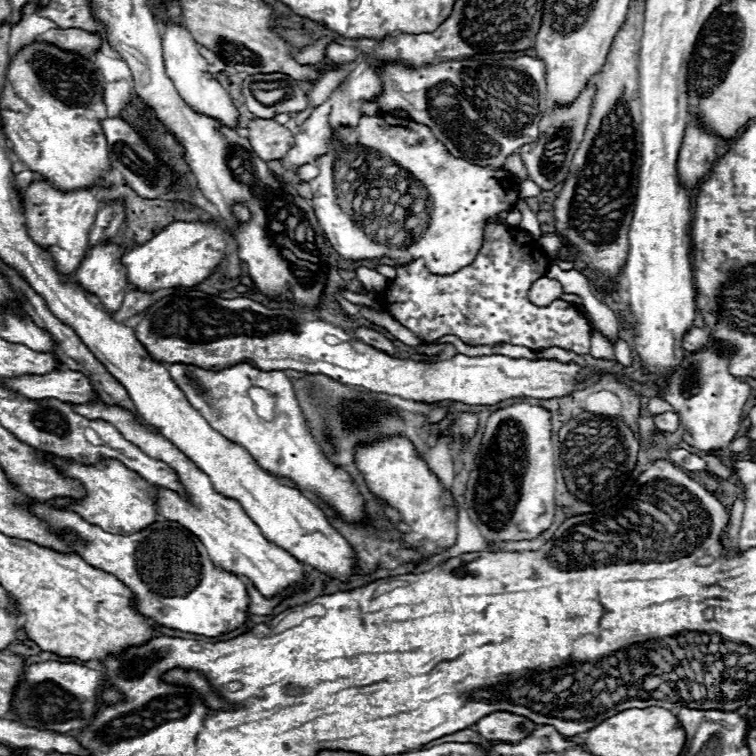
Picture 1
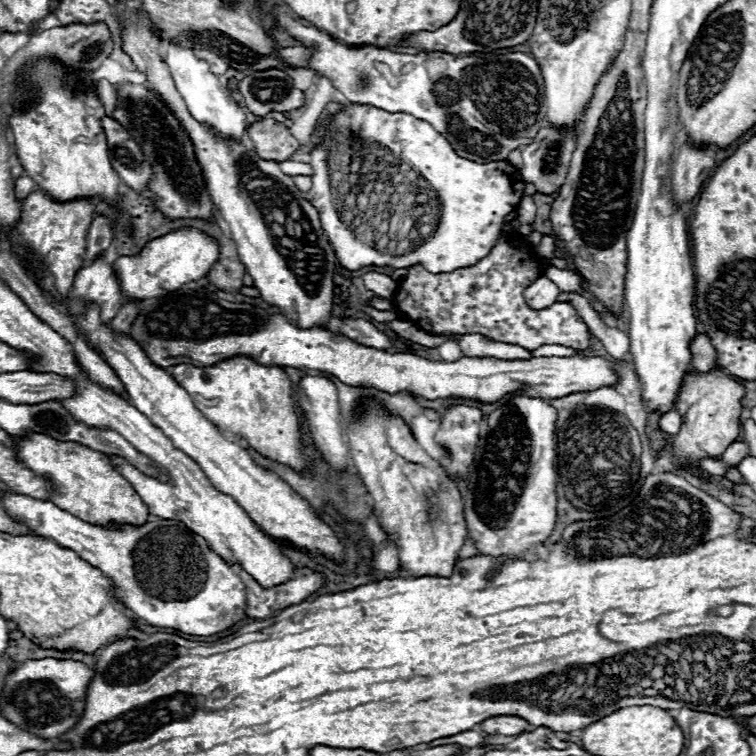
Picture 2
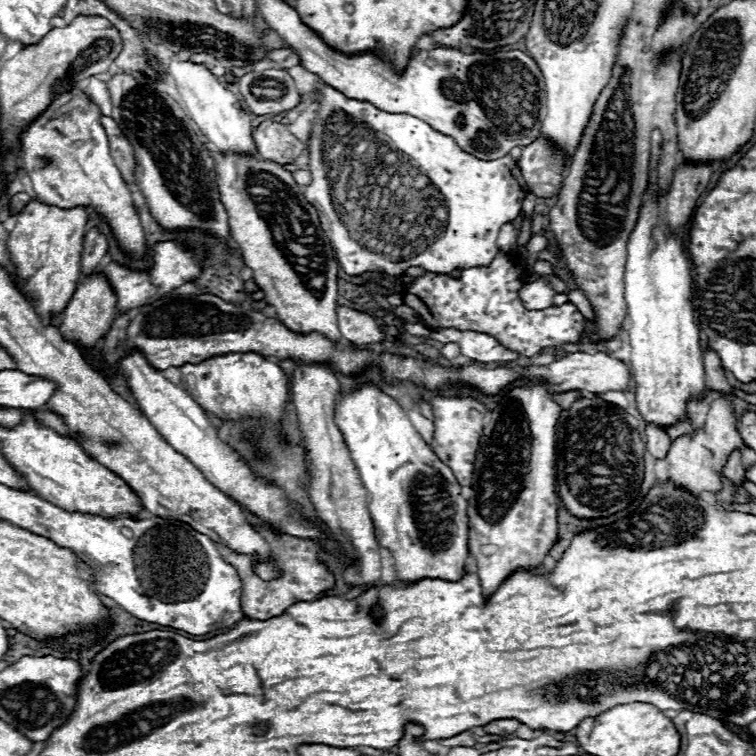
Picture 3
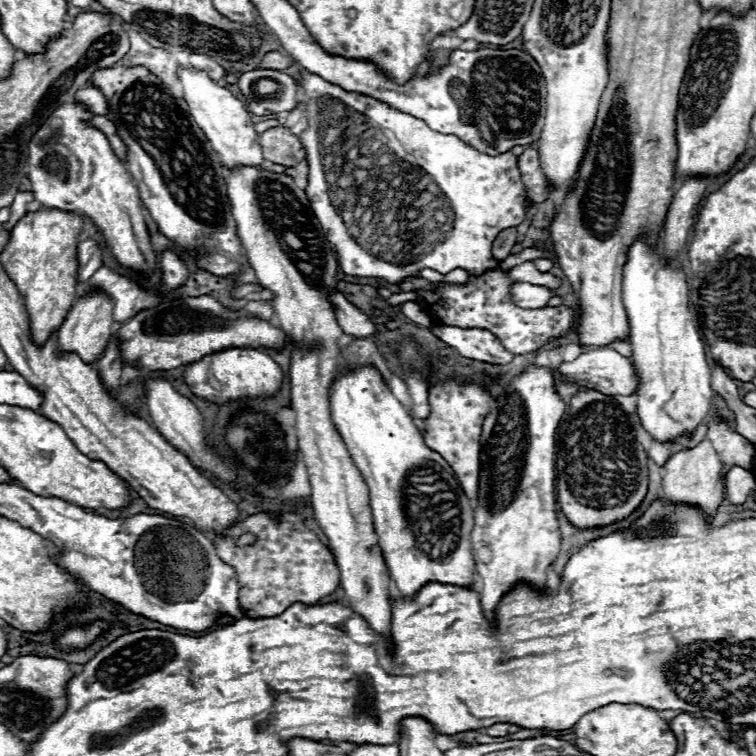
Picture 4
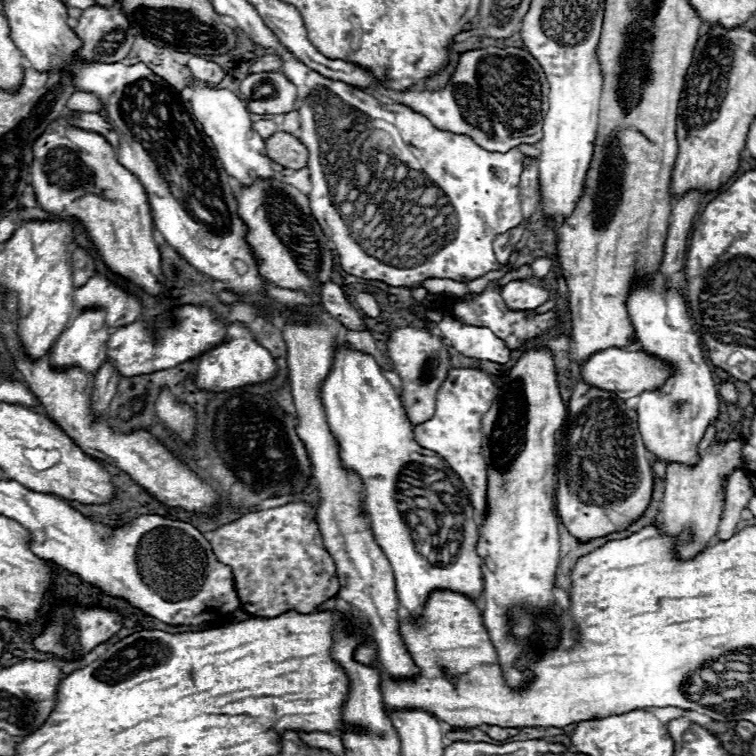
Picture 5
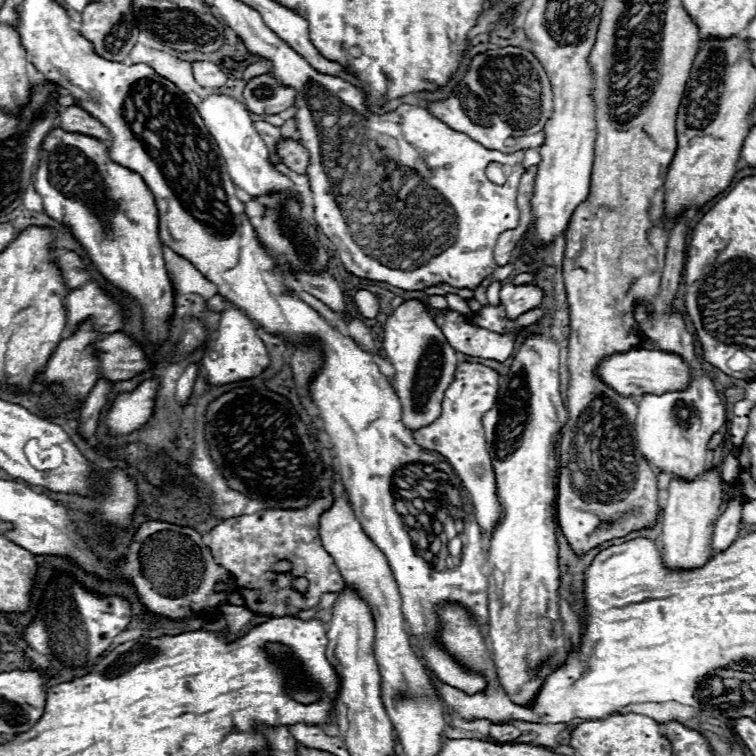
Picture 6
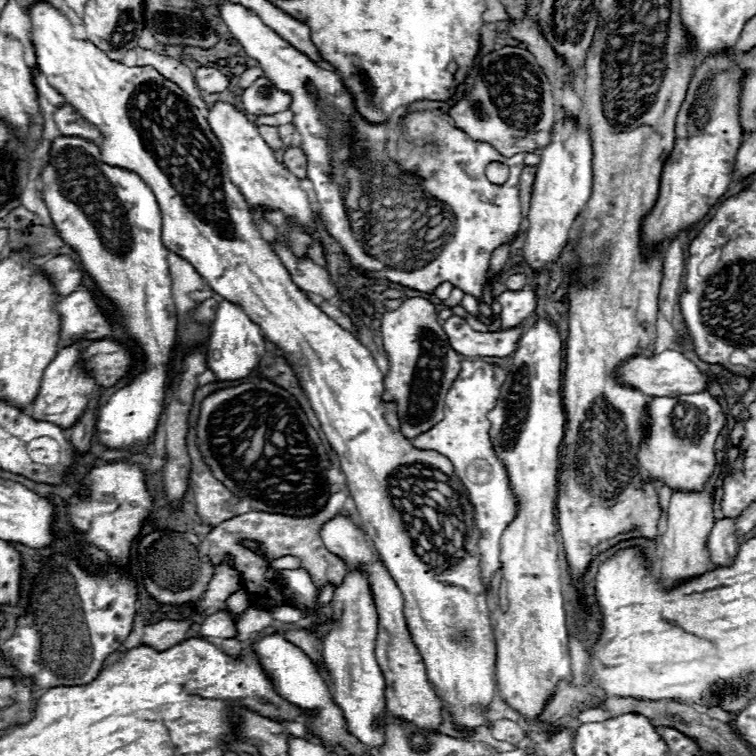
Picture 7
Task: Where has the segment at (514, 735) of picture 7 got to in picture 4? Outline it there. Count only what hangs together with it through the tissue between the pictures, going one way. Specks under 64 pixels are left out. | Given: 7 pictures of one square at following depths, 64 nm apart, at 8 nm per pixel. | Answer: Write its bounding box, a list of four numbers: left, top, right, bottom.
[486,724,518,736]

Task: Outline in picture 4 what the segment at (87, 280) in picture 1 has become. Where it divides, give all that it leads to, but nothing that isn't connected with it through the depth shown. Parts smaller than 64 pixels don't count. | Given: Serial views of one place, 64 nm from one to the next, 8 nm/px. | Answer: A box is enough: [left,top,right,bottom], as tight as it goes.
[58,292,112,364]

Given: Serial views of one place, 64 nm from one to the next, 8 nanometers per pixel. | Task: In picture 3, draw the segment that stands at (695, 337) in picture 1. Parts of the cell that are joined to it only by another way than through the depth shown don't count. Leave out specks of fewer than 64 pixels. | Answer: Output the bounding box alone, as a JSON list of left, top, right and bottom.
[702,348,730,390]

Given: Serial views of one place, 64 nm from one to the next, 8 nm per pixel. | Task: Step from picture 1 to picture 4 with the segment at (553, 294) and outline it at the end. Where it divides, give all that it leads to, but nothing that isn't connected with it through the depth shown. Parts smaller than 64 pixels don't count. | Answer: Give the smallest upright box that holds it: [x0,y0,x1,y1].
[512,282,552,310]

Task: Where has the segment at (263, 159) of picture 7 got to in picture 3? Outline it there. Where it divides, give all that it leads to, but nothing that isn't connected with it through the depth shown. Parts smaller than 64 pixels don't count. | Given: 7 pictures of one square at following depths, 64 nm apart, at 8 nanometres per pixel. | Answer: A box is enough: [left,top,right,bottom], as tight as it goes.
[168,56,256,152]

